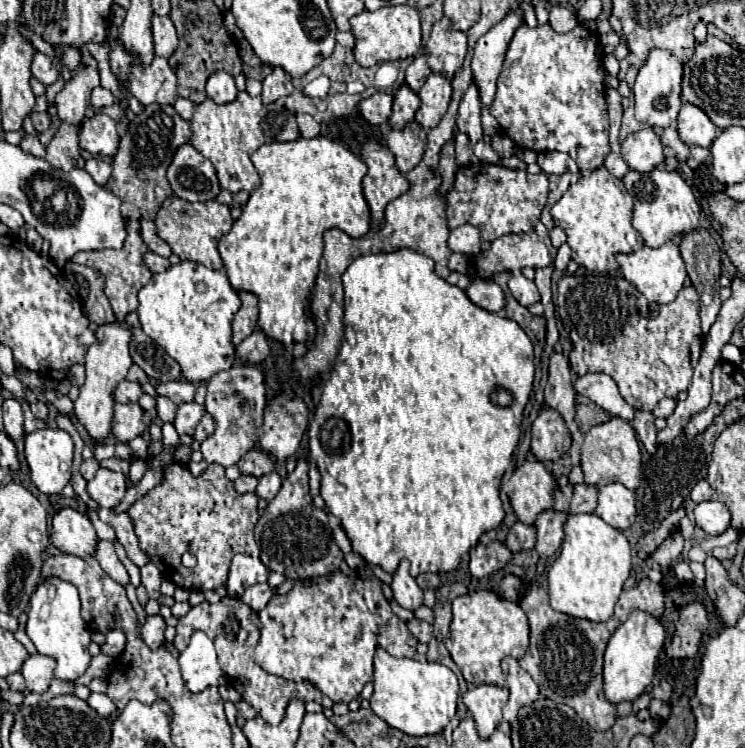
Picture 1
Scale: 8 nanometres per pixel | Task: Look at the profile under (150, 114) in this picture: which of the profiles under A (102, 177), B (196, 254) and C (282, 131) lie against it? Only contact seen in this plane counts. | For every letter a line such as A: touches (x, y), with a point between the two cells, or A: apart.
A: touches (111, 172)
B: touches (161, 206)
C: touches (190, 131)

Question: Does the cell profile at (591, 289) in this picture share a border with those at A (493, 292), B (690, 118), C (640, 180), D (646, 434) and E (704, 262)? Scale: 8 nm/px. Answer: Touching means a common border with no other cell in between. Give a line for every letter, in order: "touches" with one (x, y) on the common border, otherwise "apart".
A: apart
B: apart
C: apart
D: touches (643, 410)
E: touches (700, 307)

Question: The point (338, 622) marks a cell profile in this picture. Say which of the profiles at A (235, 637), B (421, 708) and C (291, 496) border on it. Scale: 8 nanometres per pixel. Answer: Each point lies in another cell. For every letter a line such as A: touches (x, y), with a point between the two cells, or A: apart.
A: touches (284, 677)
B: touches (387, 653)
C: touches (333, 572)

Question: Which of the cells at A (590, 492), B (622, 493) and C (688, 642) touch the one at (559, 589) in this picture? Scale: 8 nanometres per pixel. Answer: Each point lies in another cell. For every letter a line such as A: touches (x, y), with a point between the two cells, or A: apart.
A: touches (581, 513)
B: touches (608, 523)
C: apart

